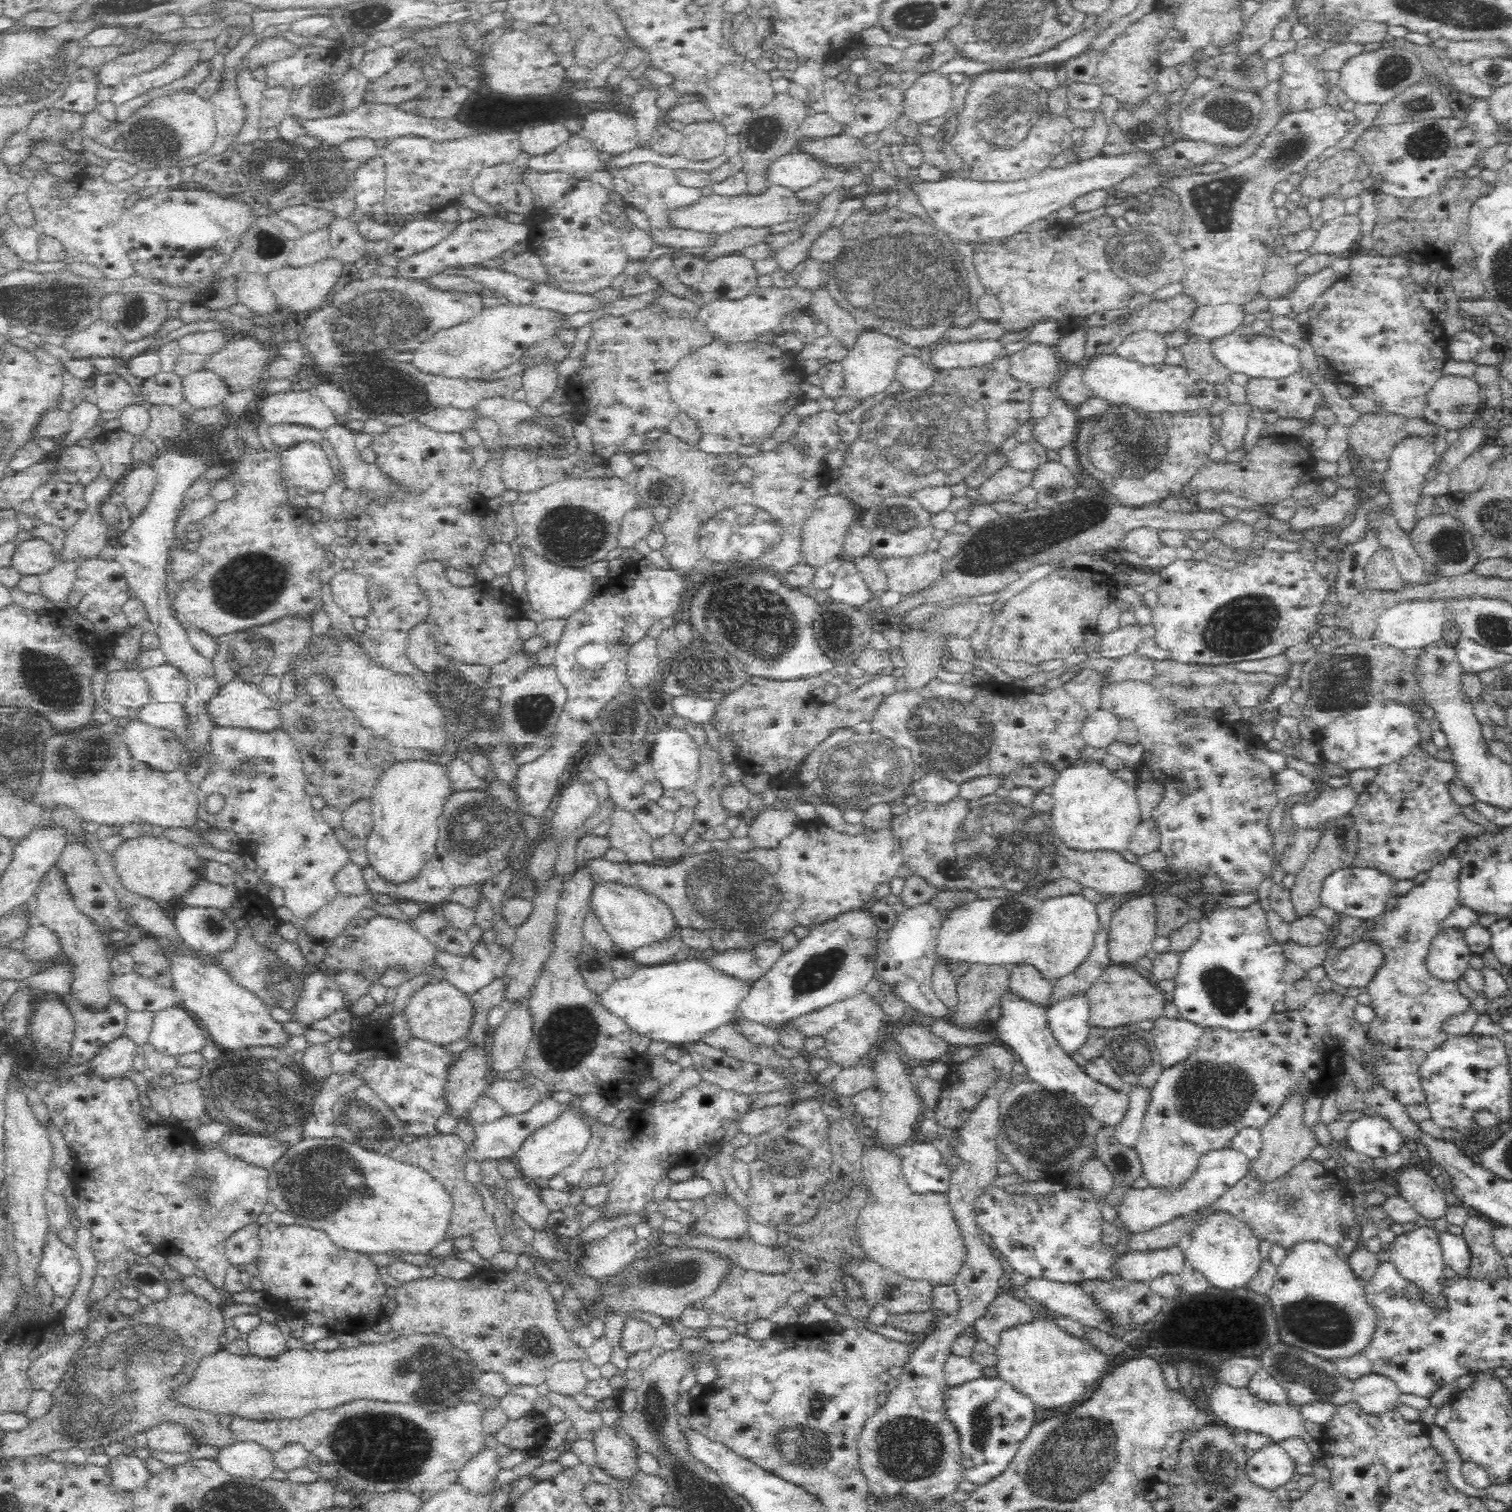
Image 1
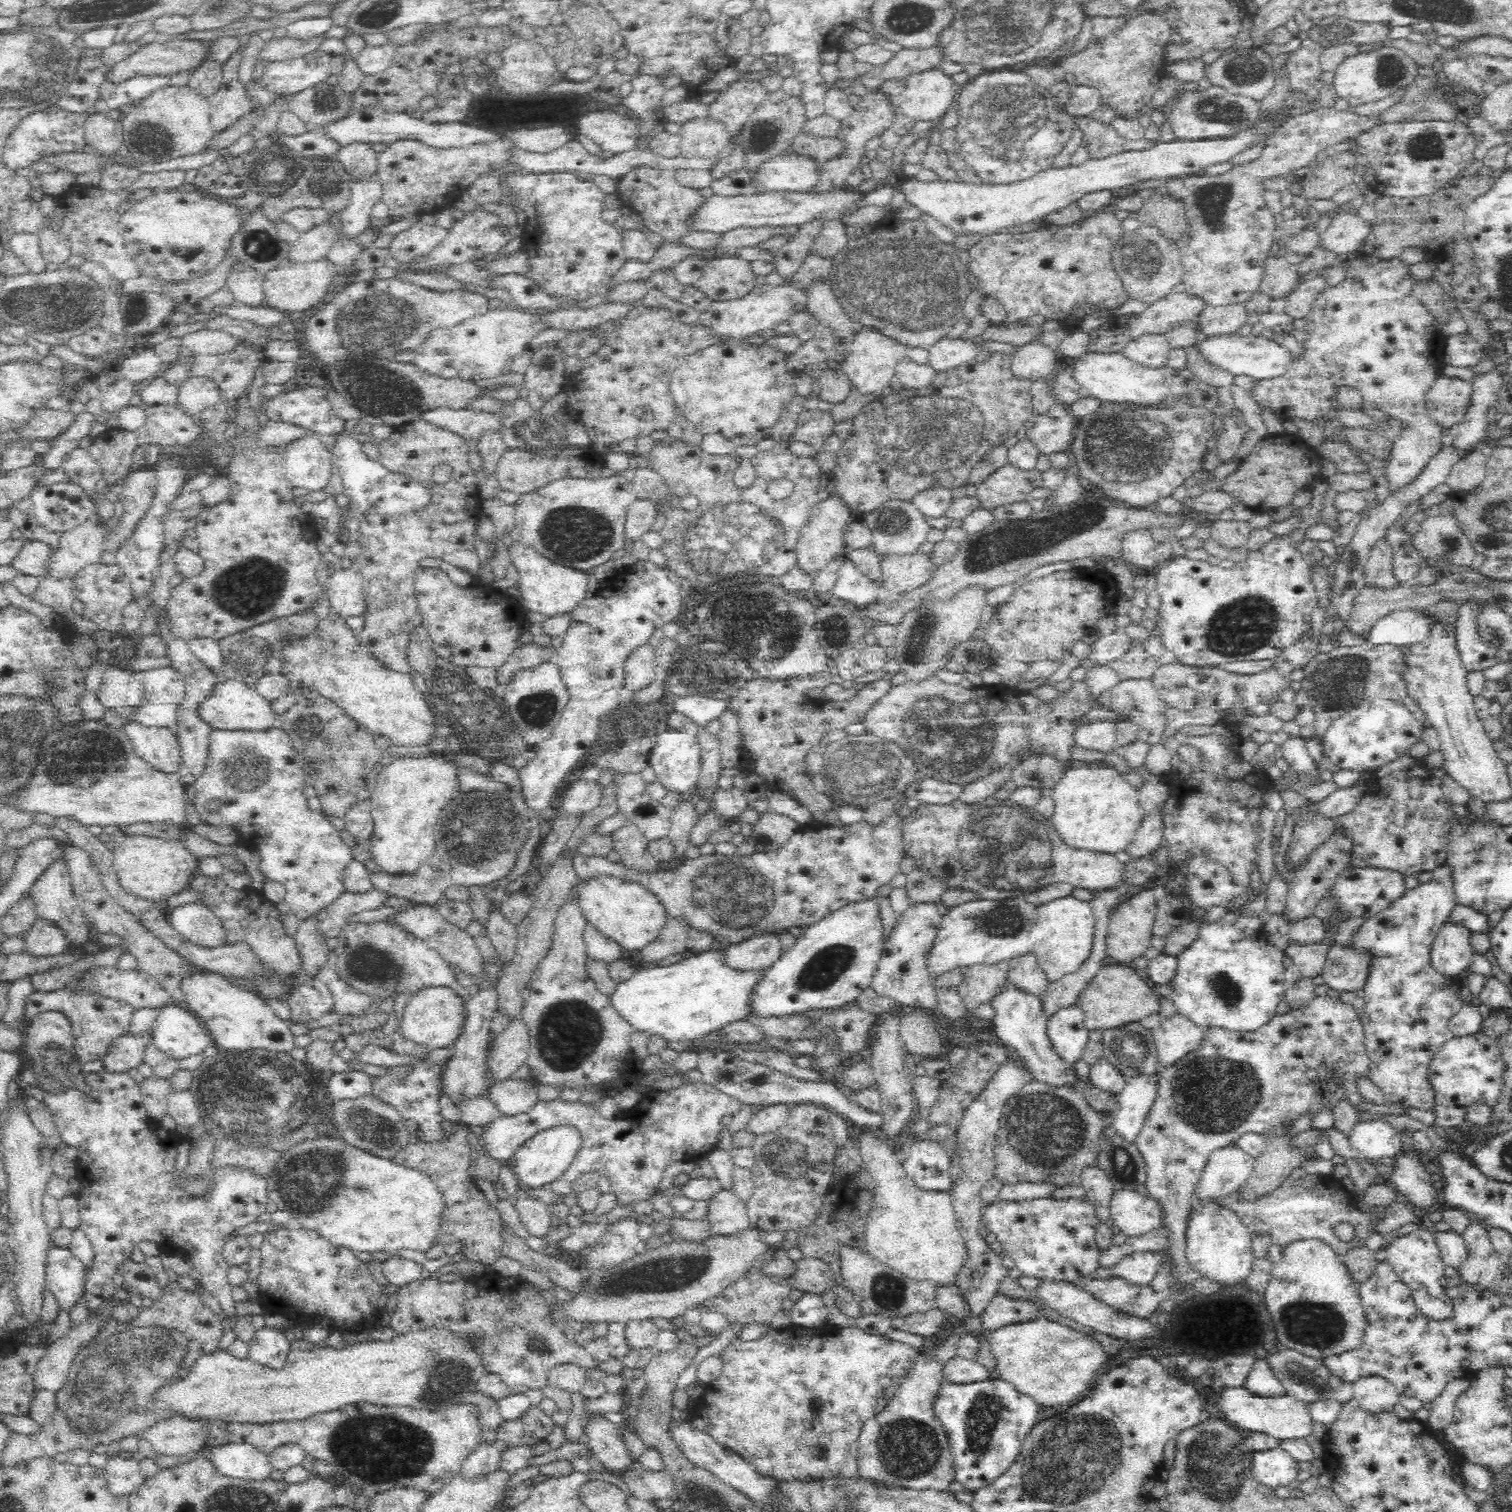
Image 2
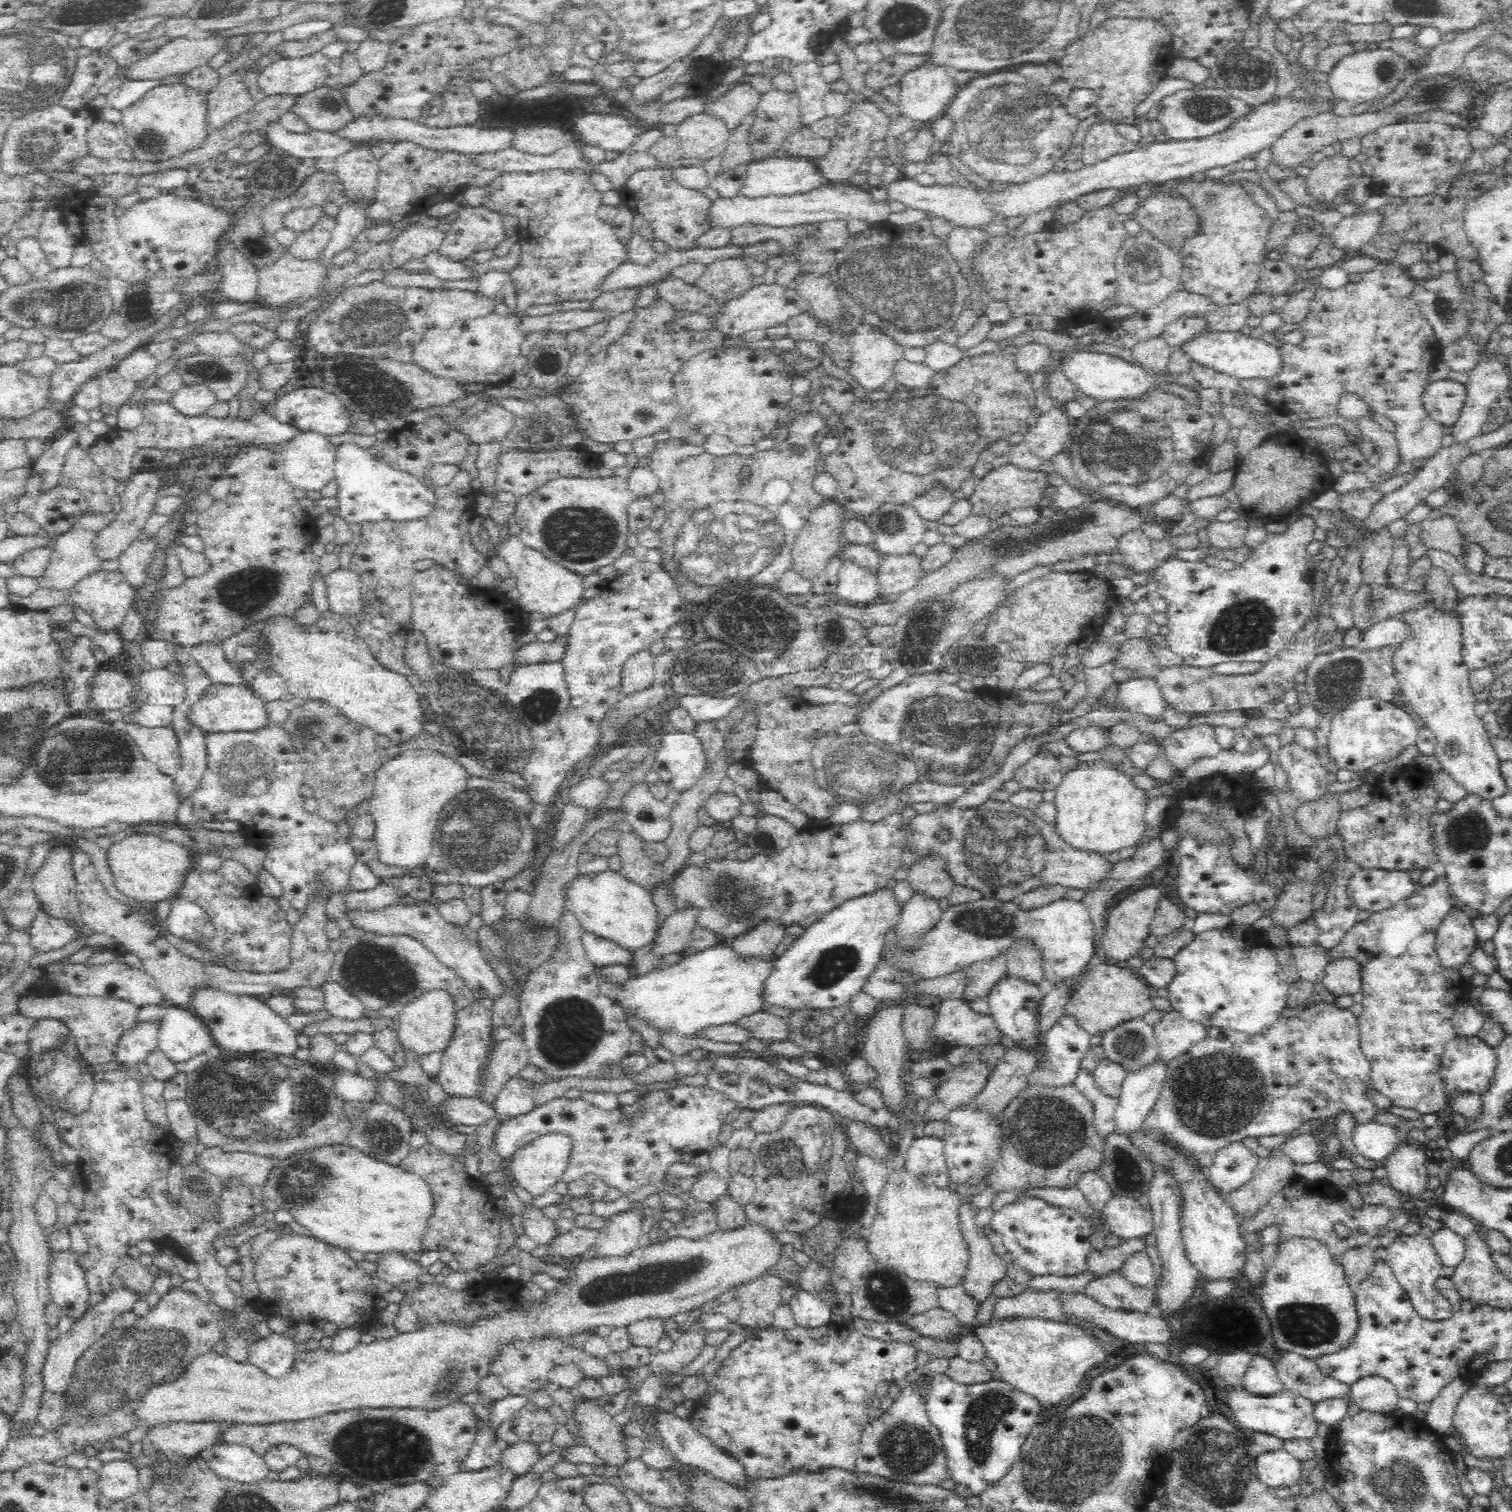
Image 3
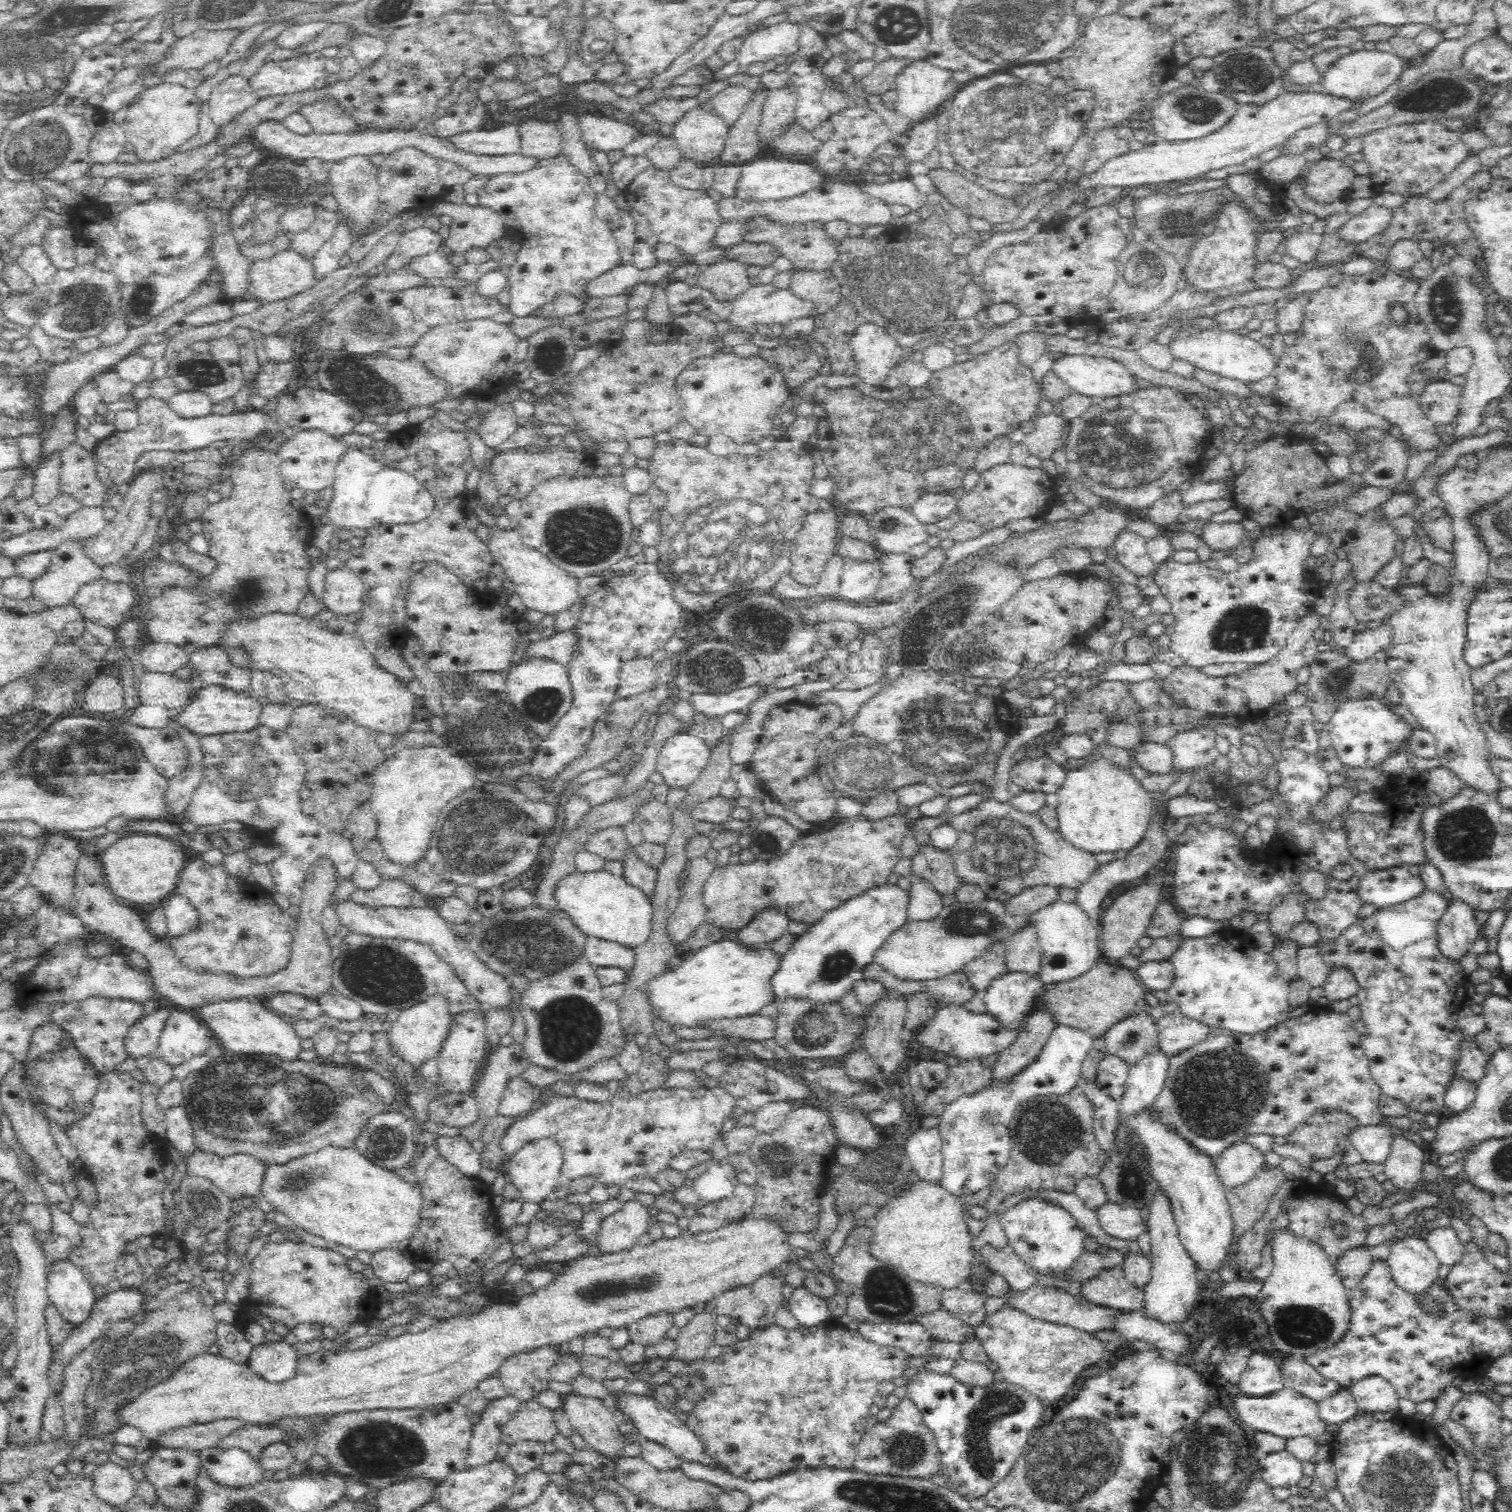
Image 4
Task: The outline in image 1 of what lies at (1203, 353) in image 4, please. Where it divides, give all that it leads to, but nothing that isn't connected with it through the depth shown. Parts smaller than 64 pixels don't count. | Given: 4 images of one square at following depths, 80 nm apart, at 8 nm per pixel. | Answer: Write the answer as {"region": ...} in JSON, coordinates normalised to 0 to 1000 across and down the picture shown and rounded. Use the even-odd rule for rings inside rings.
{"region":[[[815,220],[811,222],[802,225],[803,235],[807,237],[810,243],[812,243],[815,247],[821,246],[827,251],[848,251],[853,250],[858,247],[861,244],[860,239],[860,231],[853,227],[847,225],[845,223],[837,223],[836,222],[830,222],[828,220],[820,222],[819,220]]]}

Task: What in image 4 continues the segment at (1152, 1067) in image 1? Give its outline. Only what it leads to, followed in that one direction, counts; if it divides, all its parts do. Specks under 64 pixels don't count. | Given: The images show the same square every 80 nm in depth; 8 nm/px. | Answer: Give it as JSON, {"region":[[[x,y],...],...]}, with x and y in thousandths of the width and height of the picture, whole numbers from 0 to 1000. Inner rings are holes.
{"region":[[[758,670],[742,674],[729,684],[731,697],[739,699],[747,706],[765,694],[764,675]]]}

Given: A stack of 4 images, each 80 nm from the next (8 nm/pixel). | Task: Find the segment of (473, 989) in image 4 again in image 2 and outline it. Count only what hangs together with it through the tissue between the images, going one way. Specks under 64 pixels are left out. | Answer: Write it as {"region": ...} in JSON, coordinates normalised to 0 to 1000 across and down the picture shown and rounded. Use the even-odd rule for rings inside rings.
{"region":[[[275,598],[268,604],[265,604],[261,608],[267,611],[271,616],[275,618],[283,626],[289,628],[292,631],[292,633],[297,635],[298,638],[304,639],[304,641],[307,641],[311,644],[315,644],[317,641],[318,630],[313,624],[313,621],[308,614],[304,614],[302,612],[294,608],[288,600]]]}

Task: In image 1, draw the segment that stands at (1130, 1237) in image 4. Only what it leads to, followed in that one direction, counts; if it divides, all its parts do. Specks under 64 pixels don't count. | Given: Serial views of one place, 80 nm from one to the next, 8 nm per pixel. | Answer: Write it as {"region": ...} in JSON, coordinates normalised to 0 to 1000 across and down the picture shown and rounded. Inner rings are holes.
{"region":[[[811,758],[807,761],[800,761],[792,766],[790,774],[783,782],[776,784],[763,784],[747,786],[743,795],[738,799],[741,806],[749,815],[758,815],[761,812],[771,810],[779,805],[790,802],[792,800],[802,796],[806,791],[808,791],[812,786],[816,784],[827,772],[828,768],[821,762]]]}

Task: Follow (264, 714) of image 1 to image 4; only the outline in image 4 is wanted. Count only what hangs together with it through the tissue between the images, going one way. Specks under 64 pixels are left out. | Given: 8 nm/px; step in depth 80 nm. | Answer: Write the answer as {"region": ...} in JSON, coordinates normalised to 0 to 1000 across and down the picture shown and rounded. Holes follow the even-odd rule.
{"region":[[[147,453],[134,454],[130,463],[122,467],[117,477],[132,487],[139,485],[164,485],[172,479],[174,466],[165,456],[155,456]]]}

